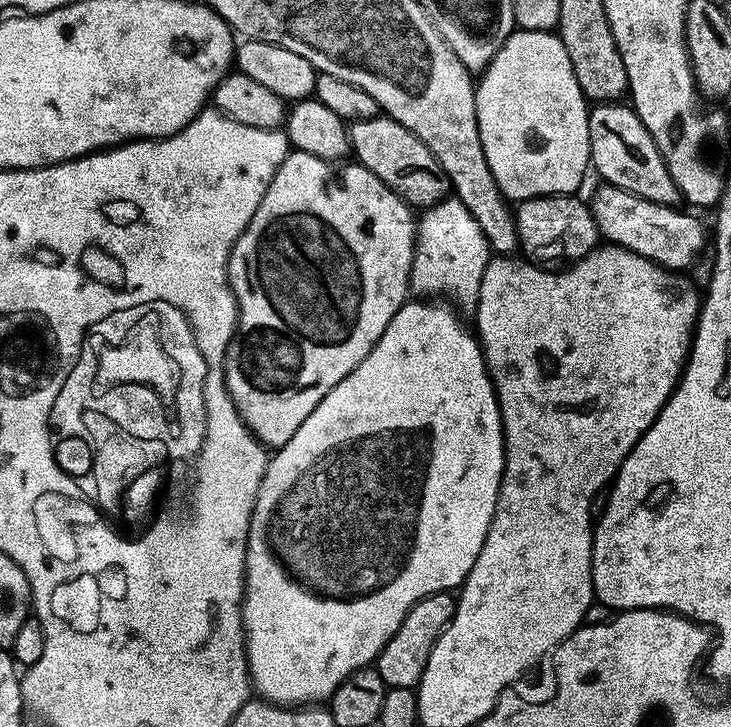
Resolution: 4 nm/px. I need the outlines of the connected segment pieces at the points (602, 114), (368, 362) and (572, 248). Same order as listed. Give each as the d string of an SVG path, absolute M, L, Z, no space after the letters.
M600 102L589 111L590 164L601 177L601 181L613 184L615 188L626 190L650 202L670 204L681 203L682 197L670 170L646 126L638 114L624 102Z
M406 302L403 304L398 310L398 314L394 314L394 318L390 318L390 326L386 326L382 338L378 338L378 342L372 347L370 354L366 354L366 358L362 358L362 362L358 367L349 376L342 378L342 382L338 382L338 386L334 386L334 390L330 390L330 394L326 394L326 398L322 398L322 402L318 402L318 406L314 406L310 418L306 418L306 422L302 422L302 426L298 426L298 430L294 430L294 438L290 442L286 442L282 450L275 453L274 459L264 471L264 477L256 495L256 505L248 523L248 541L246 542L246 558L244 559L242 615L244 618L244 649L248 652L248 675L251 687L255 691L257 688L264 695L261 697L273 705L308 706L313 702L327 701L334 694L334 690L338 690L340 683L351 672L356 672L360 668L367 668L375 661L376 657L380 655L380 651L386 646L386 642L390 642L390 638L394 638L398 626L402 626L406 614L416 603L430 594L452 592L459 589L478 558L478 550L482 550L482 542L486 542L490 522L496 513L496 503L498 502L500 483L504 473L504 427L500 421L500 404L496 401L496 387L492 385L492 377L488 375L488 366L484 362L484 351L480 348L479 339L469 329L468 333L460 325L459 318L461 319L461 317L452 308L443 308L440 305L443 303L440 302L412 303Z
M572 194L566 196L535 196L529 200L521 200L515 205L516 229L520 239L519 251L525 252L523 255L531 263L537 266L564 266L569 262L581 260L583 256L588 256L592 249L597 247L596 219L592 217L591 207L585 201L583 204L582 201L576 199L580 198Z

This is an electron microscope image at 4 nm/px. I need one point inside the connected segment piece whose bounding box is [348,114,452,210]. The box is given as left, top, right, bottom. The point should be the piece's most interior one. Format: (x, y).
(396, 156)

